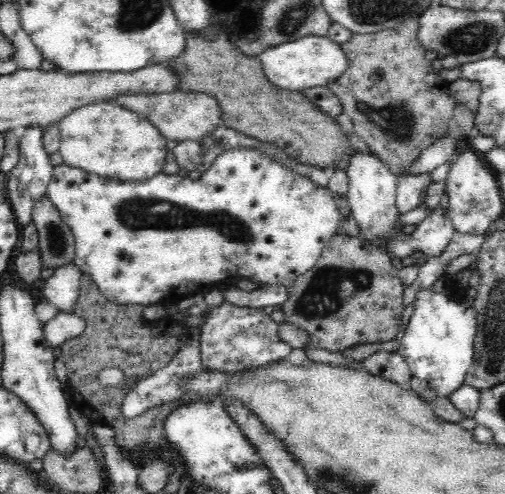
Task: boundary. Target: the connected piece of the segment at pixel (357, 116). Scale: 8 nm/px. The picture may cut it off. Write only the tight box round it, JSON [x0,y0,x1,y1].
[328,20,474,175]

